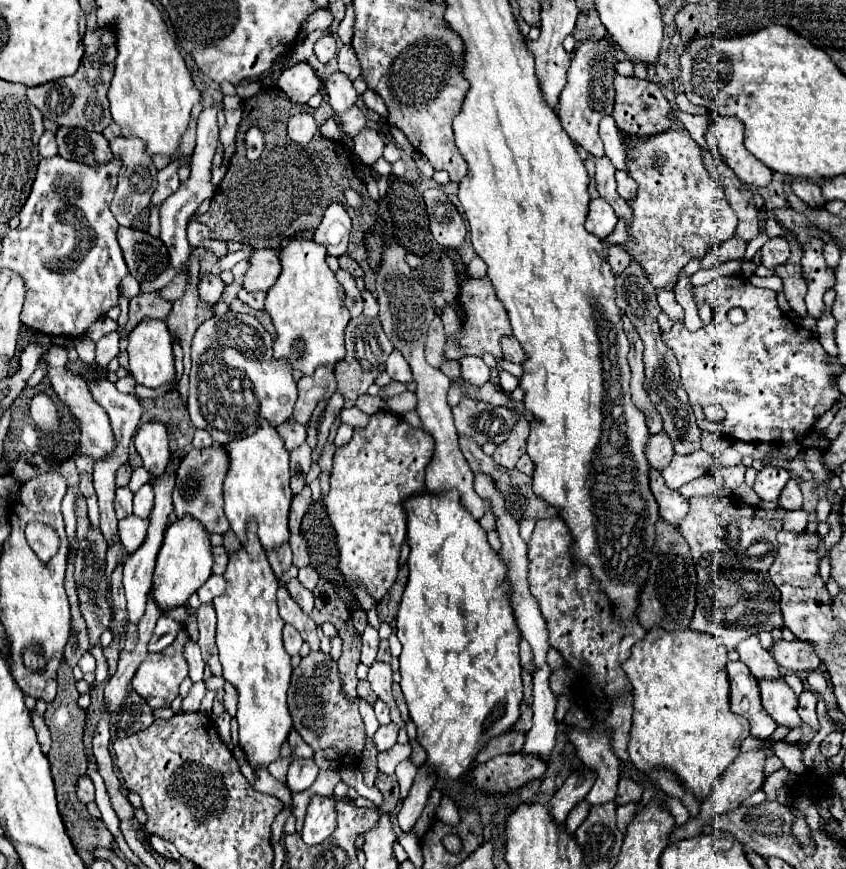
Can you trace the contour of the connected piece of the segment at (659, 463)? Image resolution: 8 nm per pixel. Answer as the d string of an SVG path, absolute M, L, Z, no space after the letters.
M665 432L653 434L645 444L645 456L649 460L649 466L659 470L665 468L673 458L673 444Z

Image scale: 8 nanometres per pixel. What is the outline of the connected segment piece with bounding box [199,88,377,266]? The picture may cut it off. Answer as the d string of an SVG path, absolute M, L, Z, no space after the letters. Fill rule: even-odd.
M263 88L253 98L243 100L243 120L237 130L239 150L229 162L229 170L211 200L209 212L199 216L199 220L211 228L211 240L233 240L251 248L279 248L289 238L315 230L329 204L345 204L345 190L351 186L363 196L363 204L359 208L351 208L353 230L346 253L360 266L368 264L363 238L375 224L377 202L367 194L365 184L353 174L349 154L339 142L327 140L319 132L307 146L299 146L289 140L285 130L287 120L303 110L311 108L307 104L293 104L279 88ZM253 124L261 124L261 132L265 136L265 150L257 162L249 162L245 158L243 144L245 132Z

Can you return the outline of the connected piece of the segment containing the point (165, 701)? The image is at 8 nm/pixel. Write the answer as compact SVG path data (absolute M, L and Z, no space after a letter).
M181 628L177 640L171 646L159 654L147 654L131 680L131 688L153 710L171 706L179 694L179 684L187 678L187 664L181 656L185 642L189 642L189 634L185 628Z

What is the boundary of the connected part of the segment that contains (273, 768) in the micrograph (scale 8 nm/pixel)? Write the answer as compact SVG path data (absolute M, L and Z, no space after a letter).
M279 758L277 762L271 762L267 770L269 770L269 774L271 774L273 778L286 783L286 774L287 768L289 768L289 762L291 762L291 758Z

